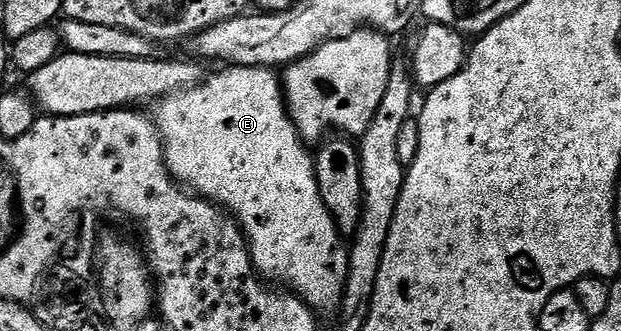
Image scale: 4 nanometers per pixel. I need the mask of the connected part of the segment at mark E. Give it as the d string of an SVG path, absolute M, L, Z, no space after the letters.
M232 65L219 69L222 70L212 74L211 77L209 74L201 85L161 98L153 106L155 109L154 113L152 112L152 117L162 134L162 150L166 153L166 166L170 169L170 175L175 181L193 190L195 194L205 197L207 201L212 201L215 205L221 205L237 221L238 228L246 234L246 243L250 246L250 258L254 260L255 270L267 282L277 283L279 286L297 293L315 311L337 310L342 304L342 292L346 286L346 276L348 275L348 263L350 262L348 249L344 244L343 234L338 232L328 207L324 207L324 203L320 199L320 187L316 183L314 158L311 150L306 150L307 142L299 135L298 129L292 123L290 113L286 109L283 82L280 80L279 74L277 77L277 72L274 69L261 69L259 65L256 67Z

